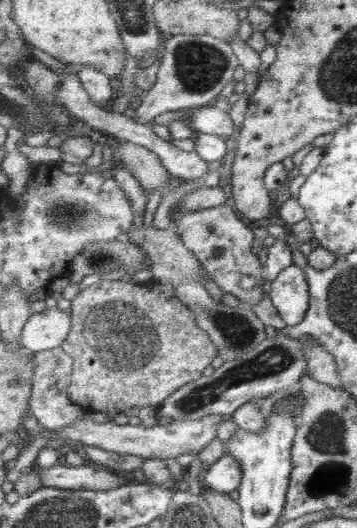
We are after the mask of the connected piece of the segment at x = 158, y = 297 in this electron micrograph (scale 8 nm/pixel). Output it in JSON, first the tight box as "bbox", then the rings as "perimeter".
{"bbox":[62,278,220,427],"perimeter":[[[128,278],[118,281],[102,279],[99,283],[91,285],[87,290],[83,290],[73,300],[72,310],[73,329],[62,346],[74,358],[74,379],[73,384],[69,387],[69,396],[87,410],[108,413],[108,418],[111,421],[114,421],[119,414],[124,414],[128,417],[140,417],[147,427],[159,425],[160,408],[165,400],[186,384],[201,378],[205,368],[209,368],[215,362],[215,358],[220,356],[220,345],[212,339],[212,336],[209,336],[209,333],[201,329],[201,324],[197,321],[197,314],[176,295],[173,284],[165,284],[160,281],[154,281],[152,284],[134,284]]]}

